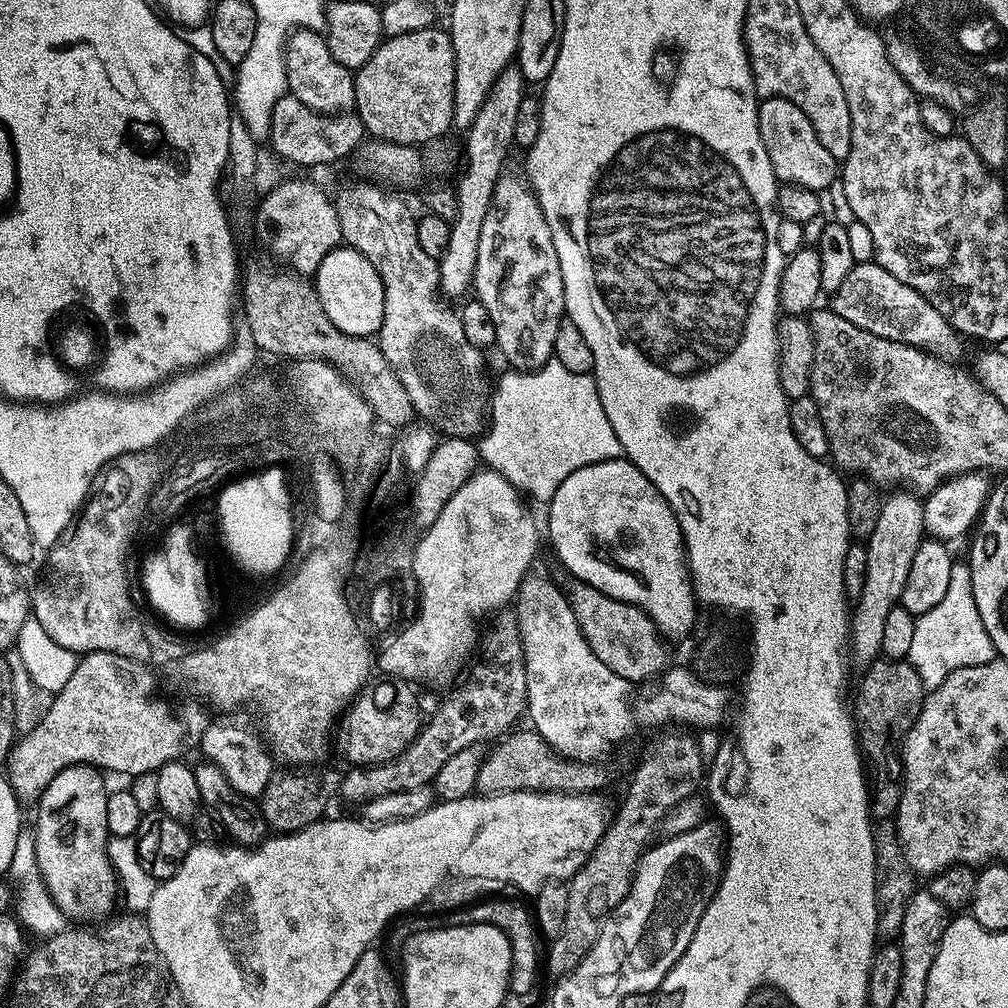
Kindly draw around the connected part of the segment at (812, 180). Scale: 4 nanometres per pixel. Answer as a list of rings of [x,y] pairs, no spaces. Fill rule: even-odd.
[[[777,96],[769,100],[761,99],[758,110],[758,130],[762,134],[762,146],[766,146],[766,154],[770,154],[770,166],[774,170],[777,181],[806,186],[819,193],[831,189],[838,176],[838,161],[830,154],[830,150],[826,150],[826,146],[822,146],[810,118],[806,118],[806,114],[802,114],[802,110],[794,106],[794,102]]]

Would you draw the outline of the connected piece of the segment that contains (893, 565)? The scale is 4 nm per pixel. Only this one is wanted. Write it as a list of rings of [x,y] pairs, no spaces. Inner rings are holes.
[[[896,490],[885,495],[874,530],[866,541],[866,586],[855,600],[850,616],[850,656],[860,666],[871,664],[881,655],[886,617],[890,610],[898,607],[910,565],[914,563],[914,554],[918,554],[918,546],[925,539],[921,497],[908,490]]]

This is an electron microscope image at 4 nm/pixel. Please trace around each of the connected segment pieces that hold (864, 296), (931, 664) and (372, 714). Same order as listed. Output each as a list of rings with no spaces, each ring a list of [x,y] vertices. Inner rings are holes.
[[[856,263],[850,274],[846,274],[846,282],[831,293],[830,300],[833,312],[870,334],[878,334],[878,338],[913,344],[941,358],[953,358],[960,352],[962,340],[950,322],[942,318],[942,314],[938,314],[938,310],[934,310],[934,306],[930,306],[930,302],[926,302],[918,290],[906,286],[906,282],[898,282],[898,278],[894,278],[894,274],[890,274],[890,270],[881,264]]]
[[[953,563],[946,595],[934,610],[926,610],[926,614],[916,617],[914,642],[906,659],[918,670],[928,690],[942,686],[954,670],[982,666],[997,659],[994,642],[990,642],[990,634],[986,634],[986,626],[982,626],[982,614],[978,614],[978,606],[974,606],[974,586],[967,563]]]
[[[384,678],[381,684],[374,684],[361,688],[351,705],[344,709],[334,736],[335,747],[336,744],[340,747],[352,766],[385,764],[398,758],[411,746],[422,727],[417,689],[409,681]]]

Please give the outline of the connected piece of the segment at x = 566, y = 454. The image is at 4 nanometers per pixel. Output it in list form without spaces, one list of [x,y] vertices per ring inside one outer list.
[[[554,358],[533,372],[505,371],[505,376],[496,384],[496,393],[490,400],[490,415],[486,427],[478,440],[478,456],[489,469],[506,478],[525,497],[547,502],[554,498],[554,490],[582,466],[590,466],[607,460],[618,460],[624,456],[622,446],[602,410],[598,398],[596,381],[589,374],[573,374]]]

